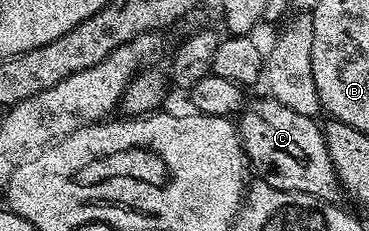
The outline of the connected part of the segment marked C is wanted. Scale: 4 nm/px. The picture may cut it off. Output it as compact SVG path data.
M264 95L261 101L250 101L239 110L238 132L255 176L278 191L305 193L319 197L321 201L332 201L341 196L336 168L326 151L321 122L316 117L298 115L298 111L282 107L282 103L275 101L271 95Z

